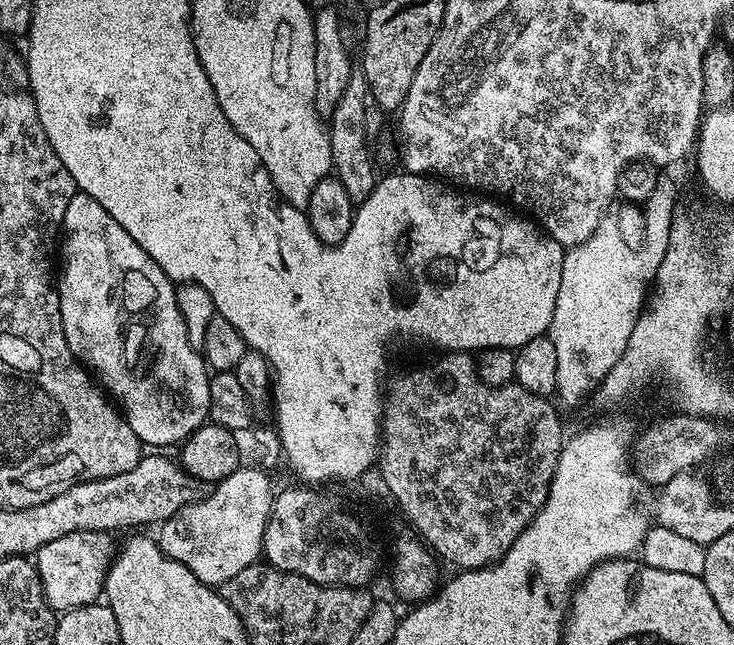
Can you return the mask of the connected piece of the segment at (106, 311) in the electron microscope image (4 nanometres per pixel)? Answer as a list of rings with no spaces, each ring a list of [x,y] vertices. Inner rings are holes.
[[[78,190],[72,195],[62,235],[64,269],[59,269],[58,287],[62,326],[70,350],[123,412],[124,421],[141,445],[153,444],[156,450],[164,450],[167,444],[179,445],[209,419],[210,369],[186,338],[186,322],[178,310],[173,281],[90,194]]]

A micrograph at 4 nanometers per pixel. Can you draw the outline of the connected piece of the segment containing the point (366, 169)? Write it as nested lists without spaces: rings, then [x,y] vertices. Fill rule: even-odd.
[[[353,71],[346,82],[346,90],[342,90],[342,98],[338,98],[338,106],[334,106],[332,115],[326,122],[334,175],[342,182],[342,186],[346,186],[346,194],[350,194],[353,202],[366,199],[374,190],[378,179],[378,172],[372,169],[372,158],[368,154],[370,148],[370,141],[366,138],[366,130],[370,127],[368,108],[370,109],[368,83],[364,80],[363,71]]]

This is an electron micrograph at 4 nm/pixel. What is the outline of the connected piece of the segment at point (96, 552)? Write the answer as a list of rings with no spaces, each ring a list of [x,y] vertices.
[[[75,532],[46,542],[46,546],[34,553],[44,597],[53,612],[63,614],[101,599],[104,579],[108,577],[108,568],[114,559],[112,540],[106,532]]]

